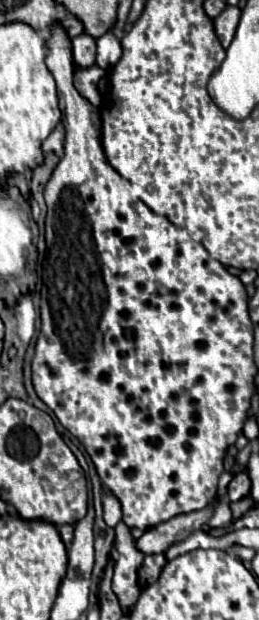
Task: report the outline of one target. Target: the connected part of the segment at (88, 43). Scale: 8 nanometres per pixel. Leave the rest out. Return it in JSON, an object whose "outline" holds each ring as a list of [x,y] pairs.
{"outline":[[[79,35],[73,39],[73,59],[79,67],[91,67],[95,65],[97,57],[97,45],[91,35]]]}

